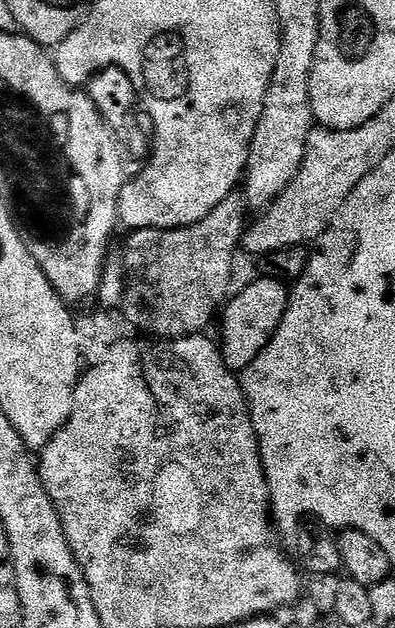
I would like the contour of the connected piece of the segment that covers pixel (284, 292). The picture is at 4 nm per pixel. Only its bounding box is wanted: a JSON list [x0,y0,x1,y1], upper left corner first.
[219,276,291,371]

